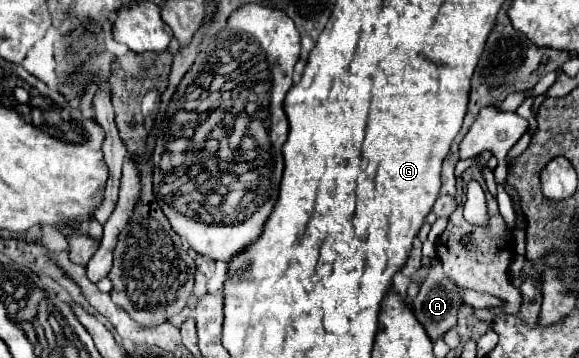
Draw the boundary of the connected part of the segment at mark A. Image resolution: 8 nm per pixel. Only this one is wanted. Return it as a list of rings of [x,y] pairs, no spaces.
[[[432,259],[430,271],[420,285],[420,293],[412,301],[414,315],[424,325],[432,341],[442,337],[458,323],[458,307],[462,305],[464,301],[460,287],[456,287],[456,283],[444,275],[440,261]]]

